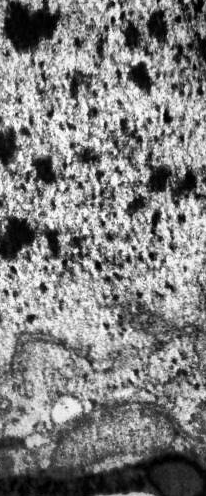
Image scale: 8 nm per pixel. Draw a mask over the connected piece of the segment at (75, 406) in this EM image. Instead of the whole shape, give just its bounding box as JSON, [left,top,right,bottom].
[51,396,83,426]

